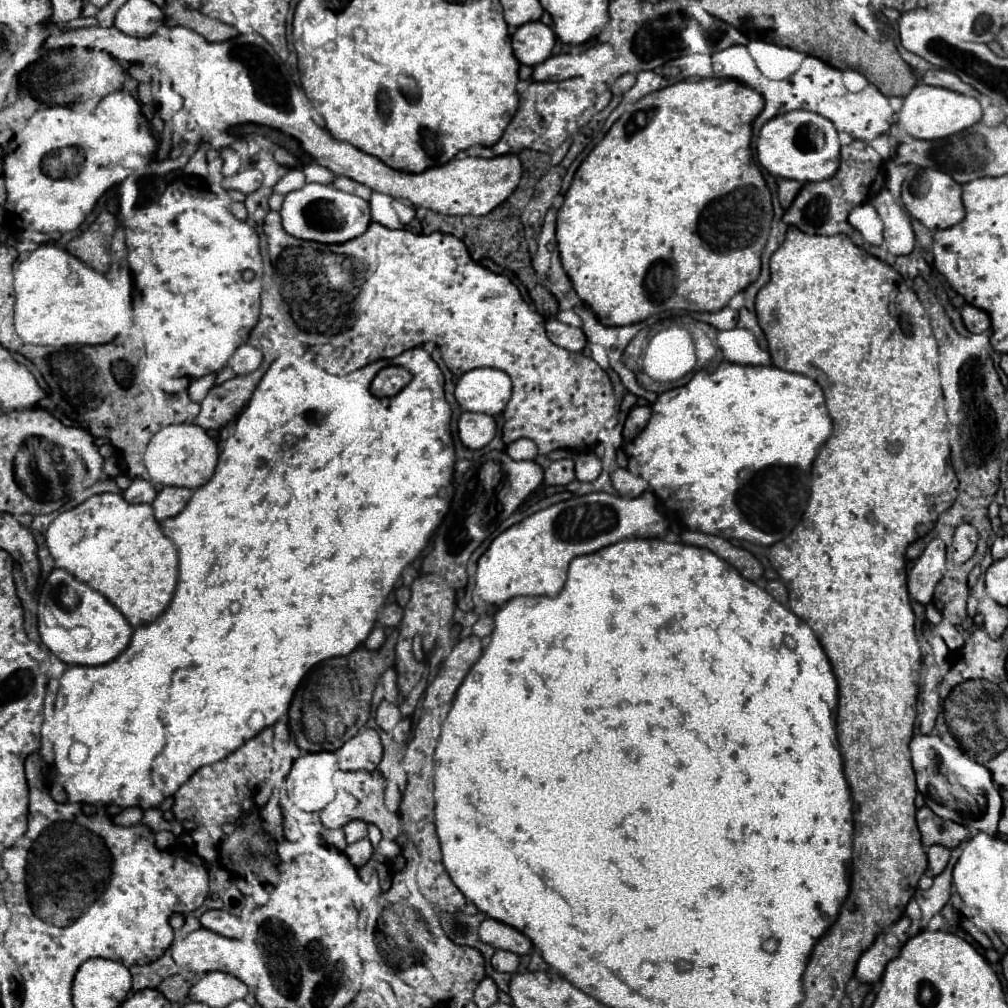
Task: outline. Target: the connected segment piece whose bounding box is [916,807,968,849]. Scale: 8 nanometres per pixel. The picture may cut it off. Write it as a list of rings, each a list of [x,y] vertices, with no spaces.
[[[928,807],[918,809],[916,819],[918,819],[918,829],[920,829],[920,835],[922,835],[922,843],[926,847],[938,843],[938,845],[954,849],[962,839],[968,837],[966,827],[936,817]]]

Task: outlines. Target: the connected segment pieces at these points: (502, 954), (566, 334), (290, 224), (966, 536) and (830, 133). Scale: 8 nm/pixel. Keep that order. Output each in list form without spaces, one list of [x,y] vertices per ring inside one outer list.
[[[496,951],[492,955],[492,967],[502,973],[514,973],[518,967],[518,961],[520,961],[520,957],[510,951]]]
[[[556,317],[546,321],[546,335],[550,337],[552,343],[556,343],[556,345],[560,345],[564,349],[570,349],[570,351],[580,351],[584,347],[584,343],[586,343],[584,333],[582,333],[580,327],[562,323]]]
[[[306,183],[302,189],[296,189],[288,193],[280,207],[282,227],[288,235],[304,241],[316,241],[316,243],[346,243],[354,237],[360,237],[370,229],[372,217],[368,201],[334,189],[332,185],[320,185],[320,183]]]
[[[963,523],[956,528],[954,542],[959,546],[956,546],[958,548],[958,550],[956,549],[956,555],[958,555],[956,561],[958,563],[964,563],[974,555],[978,539],[978,532],[971,524]]]
[[[806,109],[778,113],[778,117],[772,117],[766,125],[762,125],[756,141],[757,161],[768,173],[774,177],[798,179],[802,183],[820,181],[834,175],[838,169],[838,153],[840,143],[834,123]]]

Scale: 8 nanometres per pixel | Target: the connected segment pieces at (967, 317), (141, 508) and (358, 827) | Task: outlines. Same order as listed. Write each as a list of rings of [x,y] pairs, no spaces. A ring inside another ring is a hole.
[[[974,305],[962,307],[962,321],[970,333],[984,333],[986,329],[990,329],[990,317]]]
[[[120,493],[94,495],[82,505],[60,513],[48,527],[46,545],[58,567],[70,571],[74,577],[106,595],[132,627],[152,623],[160,613],[164,613],[178,585],[178,549],[168,537],[164,537],[152,505],[128,503]]]
[[[350,821],[344,827],[344,833],[346,833],[348,843],[354,843],[354,841],[358,841],[358,839],[368,835],[368,823],[366,821]]]

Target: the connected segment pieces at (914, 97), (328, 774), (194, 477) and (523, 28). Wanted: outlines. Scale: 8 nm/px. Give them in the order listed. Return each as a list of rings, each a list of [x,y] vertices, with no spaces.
[[[914,85],[912,91],[904,97],[904,107],[898,111],[898,121],[904,131],[918,139],[940,139],[962,131],[982,119],[982,107],[976,97],[954,93],[952,89],[944,87],[930,87],[930,85]]]
[[[308,753],[300,757],[288,775],[288,795],[302,811],[322,811],[336,793],[332,775],[336,753]]]
[[[194,423],[166,425],[152,435],[148,449],[144,453],[144,463],[152,479],[162,485],[182,485],[188,489],[198,489],[214,475],[214,469],[218,465],[216,449],[218,449],[216,441]]]
[[[540,21],[524,23],[512,35],[512,53],[524,65],[540,65],[554,47],[554,33]]]

